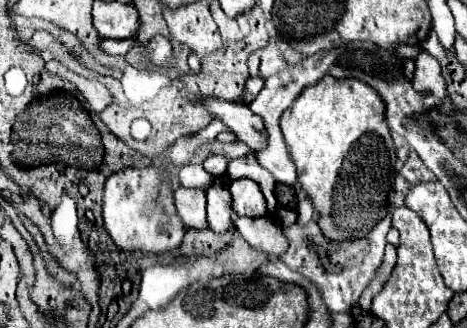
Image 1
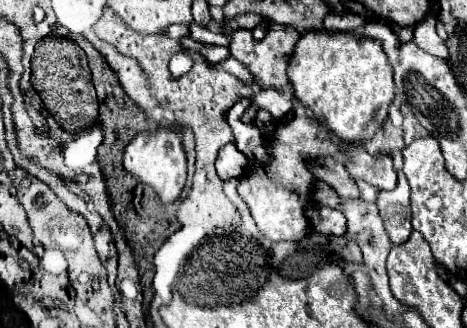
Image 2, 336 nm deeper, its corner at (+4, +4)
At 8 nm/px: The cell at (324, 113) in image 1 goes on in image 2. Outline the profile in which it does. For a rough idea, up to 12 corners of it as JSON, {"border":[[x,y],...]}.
{"border":[[302,34],[296,98],[346,144],[370,140],[394,98],[382,44]]}

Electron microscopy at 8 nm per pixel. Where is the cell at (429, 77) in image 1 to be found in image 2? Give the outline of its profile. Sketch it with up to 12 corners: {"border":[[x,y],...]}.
{"border":[[426,16],[414,30],[414,42],[438,58],[448,58],[436,34],[436,18]]}

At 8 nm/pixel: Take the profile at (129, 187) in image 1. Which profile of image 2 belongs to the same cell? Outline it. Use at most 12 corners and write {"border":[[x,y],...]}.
{"border":[[180,126],[138,134],[124,168],[172,204],[186,184]]}

